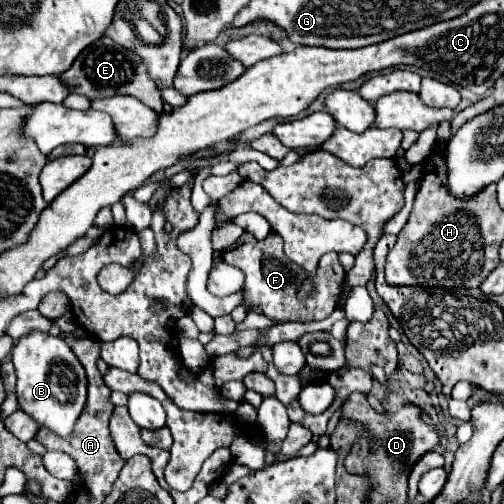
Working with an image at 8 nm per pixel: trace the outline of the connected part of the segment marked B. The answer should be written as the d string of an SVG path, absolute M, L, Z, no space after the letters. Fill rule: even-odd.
M33 330L15 342L11 358L17 374L19 406L55 434L71 434L87 400L87 376L71 346L59 336Z

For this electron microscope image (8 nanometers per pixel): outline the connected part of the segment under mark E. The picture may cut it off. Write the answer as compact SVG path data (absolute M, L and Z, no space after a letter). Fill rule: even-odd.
M103 36L97 42L93 42L91 46L87 46L79 54L79 58L73 62L73 66L61 74L61 78L63 78L63 82L67 82L67 86L71 86L73 94L83 94L89 100L111 98L111 96L135 96L145 106L157 110L159 114L163 112L161 92L159 92L155 80L149 76L143 60L135 52L115 44L107 36Z

